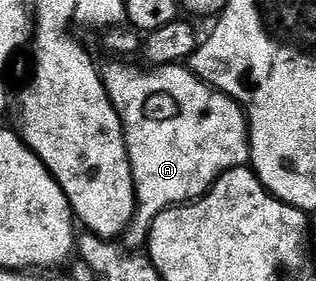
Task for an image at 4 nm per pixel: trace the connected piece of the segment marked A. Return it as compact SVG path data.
M109 64L106 68L100 69L101 78L105 81L105 89L109 95L109 101L115 106L115 110L121 119L121 125L125 131L125 141L129 151L129 161L133 171L133 185L137 195L137 213L133 215L131 232L141 238L148 237L149 227L153 224L153 219L160 212L165 212L168 208L176 208L179 204L187 204L197 200L208 192L209 187L216 182L221 175L232 168L243 168L250 163L251 153L249 150L249 122L245 119L245 109L236 100L229 99L223 92L218 92L216 88L209 87L204 80L181 64L166 64L164 66L149 66L140 72L137 68L132 68L129 64Z

